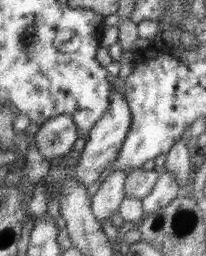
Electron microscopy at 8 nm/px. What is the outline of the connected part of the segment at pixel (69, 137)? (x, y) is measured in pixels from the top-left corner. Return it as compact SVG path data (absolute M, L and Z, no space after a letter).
M59 115L39 125L39 130L34 134L33 139L42 156L50 162L65 157L72 150L79 136L72 118L68 115Z

